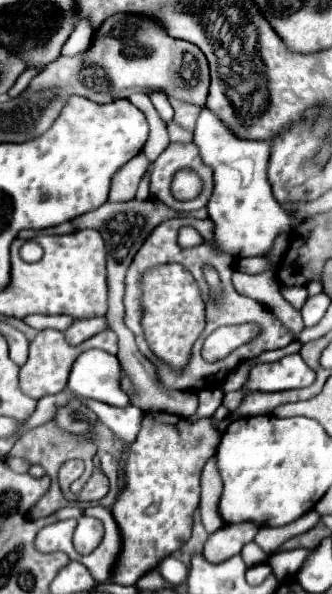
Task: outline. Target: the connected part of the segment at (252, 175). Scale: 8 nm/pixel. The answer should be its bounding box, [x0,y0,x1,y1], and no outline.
[194,109,300,257]

